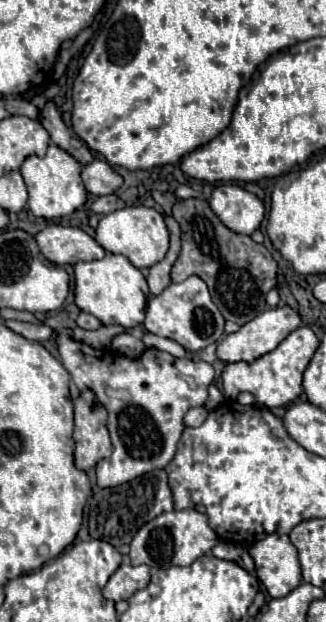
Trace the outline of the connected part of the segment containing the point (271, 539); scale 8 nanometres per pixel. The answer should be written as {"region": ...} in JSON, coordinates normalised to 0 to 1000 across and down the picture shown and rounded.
{"region":[[[828,859],[767,878],[785,926],[834,961],[865,961],[926,936],[914,887],[883,862]]]}

